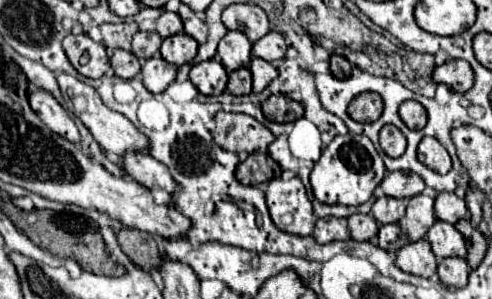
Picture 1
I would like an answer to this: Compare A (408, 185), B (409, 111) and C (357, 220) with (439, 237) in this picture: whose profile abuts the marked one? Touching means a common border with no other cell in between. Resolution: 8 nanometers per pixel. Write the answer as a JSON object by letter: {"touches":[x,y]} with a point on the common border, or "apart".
{"A":"apart","B":"apart","C":"apart"}

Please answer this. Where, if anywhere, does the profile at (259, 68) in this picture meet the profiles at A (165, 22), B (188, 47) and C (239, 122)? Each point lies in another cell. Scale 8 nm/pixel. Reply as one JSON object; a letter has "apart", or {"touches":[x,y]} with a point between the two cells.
{"A":"apart","B":"apart","C":"apart"}

